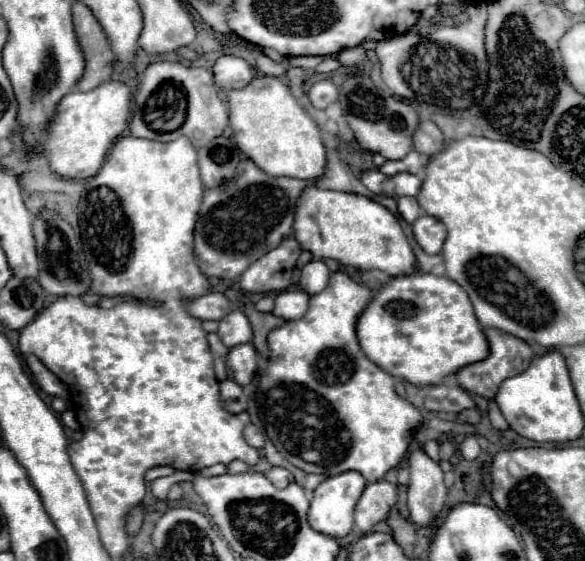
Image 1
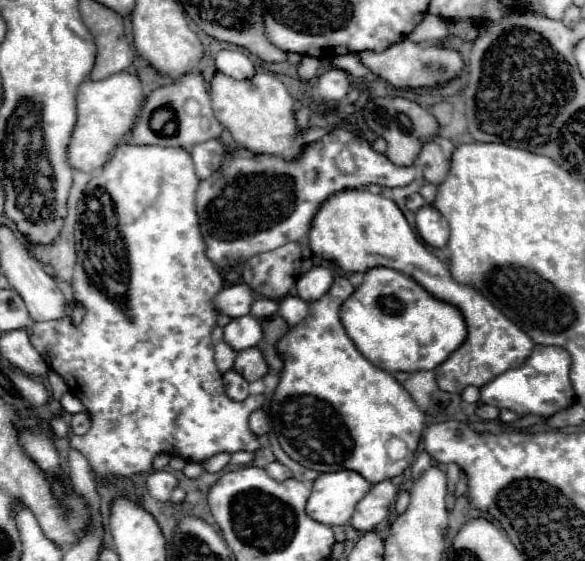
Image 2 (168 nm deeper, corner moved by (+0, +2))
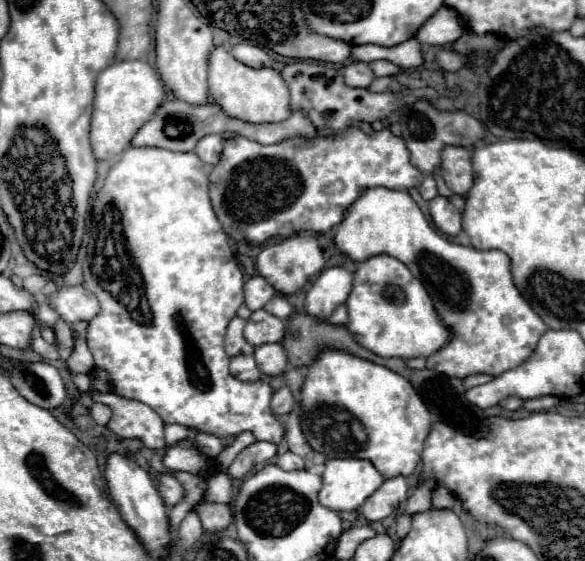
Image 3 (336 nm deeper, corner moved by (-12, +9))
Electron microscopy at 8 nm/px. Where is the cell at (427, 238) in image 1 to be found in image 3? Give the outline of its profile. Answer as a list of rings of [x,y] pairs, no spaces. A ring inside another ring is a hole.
[[[434,197],[430,201],[430,215],[434,225],[444,231],[446,235],[458,235],[462,229],[462,217],[458,213],[458,209],[450,203],[450,199],[446,197]]]

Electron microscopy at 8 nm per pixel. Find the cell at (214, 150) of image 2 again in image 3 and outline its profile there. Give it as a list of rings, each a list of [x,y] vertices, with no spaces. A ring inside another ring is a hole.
[[[208,135],[208,137],[202,137],[196,145],[196,155],[208,163],[208,165],[216,165],[218,157],[220,157],[220,149],[222,149],[222,143],[224,139],[220,135]]]

